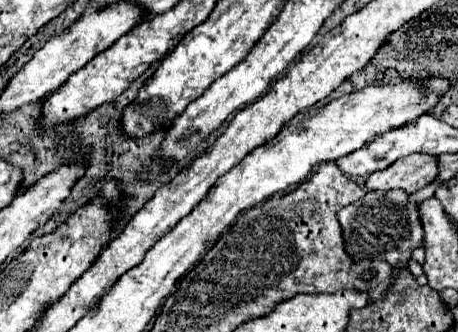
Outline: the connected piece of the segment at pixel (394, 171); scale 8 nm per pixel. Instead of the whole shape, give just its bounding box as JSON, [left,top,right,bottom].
[366,155,436,195]

